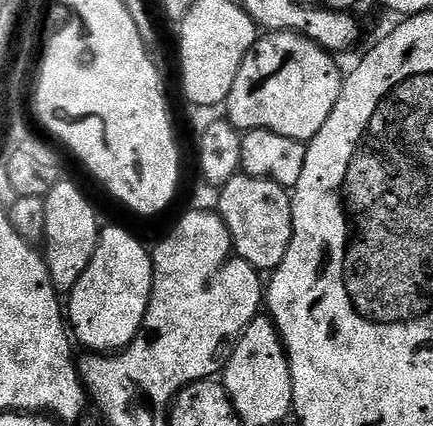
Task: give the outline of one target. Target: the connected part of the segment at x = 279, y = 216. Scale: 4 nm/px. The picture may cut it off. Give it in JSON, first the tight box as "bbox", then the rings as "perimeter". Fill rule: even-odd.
{"bbox":[217,173,293,273],"perimeter":[[[240,173],[218,188],[217,195],[217,214],[229,229],[234,254],[238,258],[240,255],[259,273],[270,273],[279,268],[293,241],[292,192],[268,179]]]}

